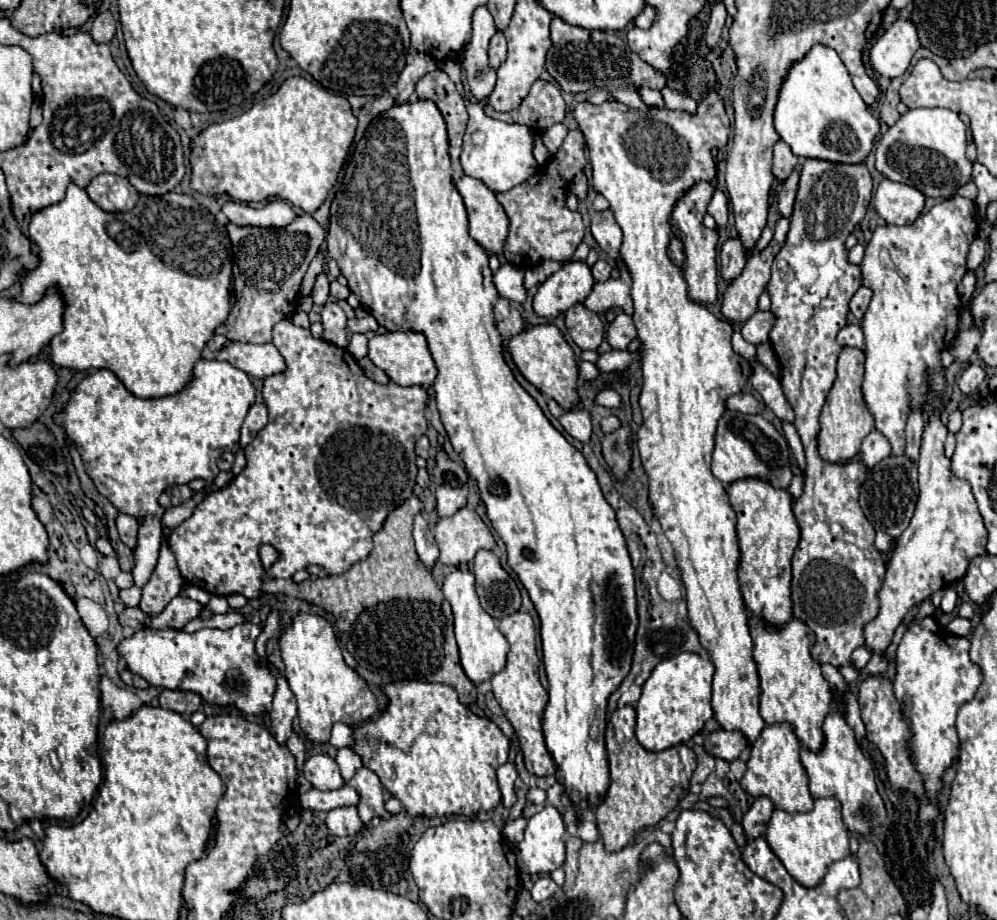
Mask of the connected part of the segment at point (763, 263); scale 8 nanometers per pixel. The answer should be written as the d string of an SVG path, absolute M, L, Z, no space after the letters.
M781 217L775 225L775 235L773 235L773 241L769 243L767 249L763 249L759 255L753 255L747 259L747 265L743 269L743 273L733 281L729 283L725 295L723 295L723 303L721 303L721 313L723 317L733 323L733 325L743 325L745 321L749 321L749 317L757 311L757 301L761 297L761 293L765 291L767 283L769 283L769 277L771 277L771 263L775 259L775 255L779 253L779 249L785 245L785 239L787 239L787 233L789 233L789 219Z

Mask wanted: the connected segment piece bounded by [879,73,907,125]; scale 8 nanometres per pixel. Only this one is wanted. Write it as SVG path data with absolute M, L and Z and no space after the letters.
M905 73L903 77L897 77L897 79L891 81L891 85L889 85L889 89L887 89L887 95L885 95L885 101L883 101L881 107L879 107L881 121L887 123L887 125L893 125L893 123L897 121L897 117L899 117L899 113L897 113L899 93L897 93L897 91L899 91L899 87L901 87L901 83L903 83L905 77L907 77L907 73Z

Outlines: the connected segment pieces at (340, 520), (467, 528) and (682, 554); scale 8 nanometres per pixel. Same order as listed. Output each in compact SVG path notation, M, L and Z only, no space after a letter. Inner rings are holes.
M289 319L279 321L273 327L273 341L271 341L279 353L285 359L285 369L281 373L275 373L271 377L265 379L263 383L263 399L265 405L269 409L269 423L263 431L259 431L259 435L255 437L255 441L245 449L247 455L247 467L225 487L219 491L209 493L193 511L193 515L189 519L185 519L181 525L177 525L175 529L169 531L167 535L167 543L177 559L177 565L181 569L181 575L185 581L189 581L191 585L207 585L209 593L219 593L219 595L233 595L239 593L247 599L257 599L257 595L261 595L261 587L265 579L279 579L279 577L293 577L299 569L305 569L307 565L321 565L325 567L325 571L329 575L339 575L343 571L347 571L353 563L365 559L371 551L371 537L373 533L377 533L385 521L385 517L397 507L401 505L407 497L413 495L413 487L415 487L415 475L417 475L417 465L415 465L415 441L417 437L427 433L427 419L425 419L425 407L429 401L427 391L421 385L411 385L411 387L401 387L393 381L389 381L387 385L375 383L371 381L363 369L357 365L357 361L353 359L353 355L347 349L341 349L337 345L329 345L323 339L313 339L309 329L297 327L293 325ZM261 545L273 545L279 551L279 559L265 569L261 559L259 559L259 547Z
M467 507L437 521L435 541L439 545L439 563L443 565L471 563L479 549L495 547L495 539L483 519Z
M709 89L699 99L693 115L667 107L649 107L649 111L643 113L639 109L625 107L619 101L605 101L599 107L585 101L579 103L573 113L589 147L593 171L591 184L609 201L615 221L623 229L619 255L633 279L633 321L637 327L637 339L641 341L639 361L645 375L645 385L639 397L643 425L637 433L637 445L649 477L649 503L655 507L663 533L675 549L687 593L685 599L691 625L697 631L701 645L711 653L711 661L715 665L711 699L715 719L721 729L739 731L745 735L747 743L753 745L763 731L765 721L759 715L759 677L753 661L753 639L749 635L745 603L737 579L739 545L735 535L735 513L727 503L723 483L711 473L713 439L717 421L725 411L725 397L741 393L749 381L751 365L731 347L733 327L727 321L719 321L713 313L689 297L683 267L675 265L667 255L675 229L671 219L673 209L693 185L699 181L713 181L715 161L711 151L727 145L729 119L725 115L723 99L715 89Z

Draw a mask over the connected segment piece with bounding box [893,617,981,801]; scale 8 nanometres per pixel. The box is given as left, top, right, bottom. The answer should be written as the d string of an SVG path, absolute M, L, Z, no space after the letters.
M931 617L909 623L897 647L895 663L895 697L903 703L905 717L915 733L911 741L913 761L917 771L925 777L927 799L933 801L941 787L941 773L959 753L959 737L955 729L957 709L963 703L973 701L981 685L981 671L969 659L969 641L965 637L951 635Z

